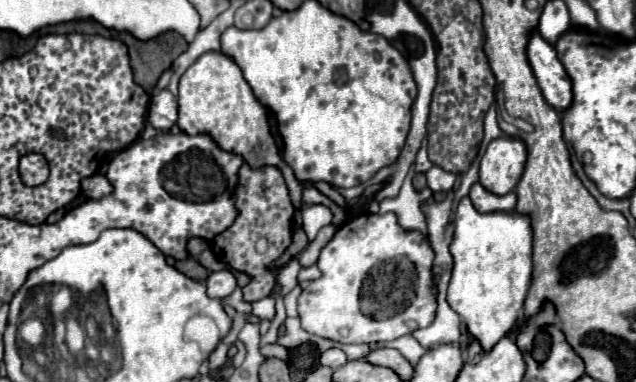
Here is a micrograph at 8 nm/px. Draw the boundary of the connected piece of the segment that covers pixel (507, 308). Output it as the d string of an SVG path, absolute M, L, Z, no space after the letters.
M464 197L454 215L454 237L450 243L454 257L448 303L462 317L468 331L490 351L514 327L522 311L532 279L532 227L530 217L516 211L478 213Z

